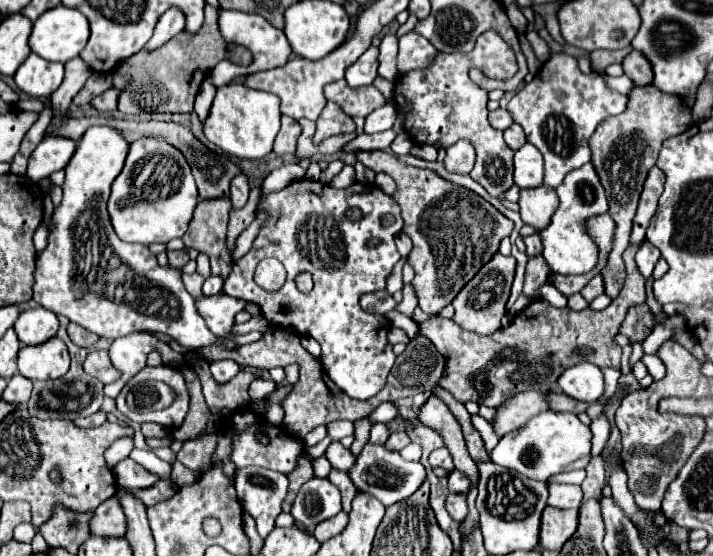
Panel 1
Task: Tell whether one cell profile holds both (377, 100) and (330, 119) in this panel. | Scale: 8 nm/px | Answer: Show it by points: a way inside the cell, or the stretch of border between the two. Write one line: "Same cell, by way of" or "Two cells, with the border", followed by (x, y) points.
Two cells, with the border (328, 101), (336, 102), (343, 109), (343, 112), (345, 112), (345, 114), (348, 114), (350, 117), (353, 118)

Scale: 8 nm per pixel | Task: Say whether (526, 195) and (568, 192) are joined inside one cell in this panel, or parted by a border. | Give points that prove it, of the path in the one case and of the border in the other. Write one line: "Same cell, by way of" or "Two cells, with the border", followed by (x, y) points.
Two cells, with the border (539, 232), (551, 223), (551, 218), (553, 217), (555, 210), (557, 210), (558, 208), (560, 200), (557, 196), (556, 189)

